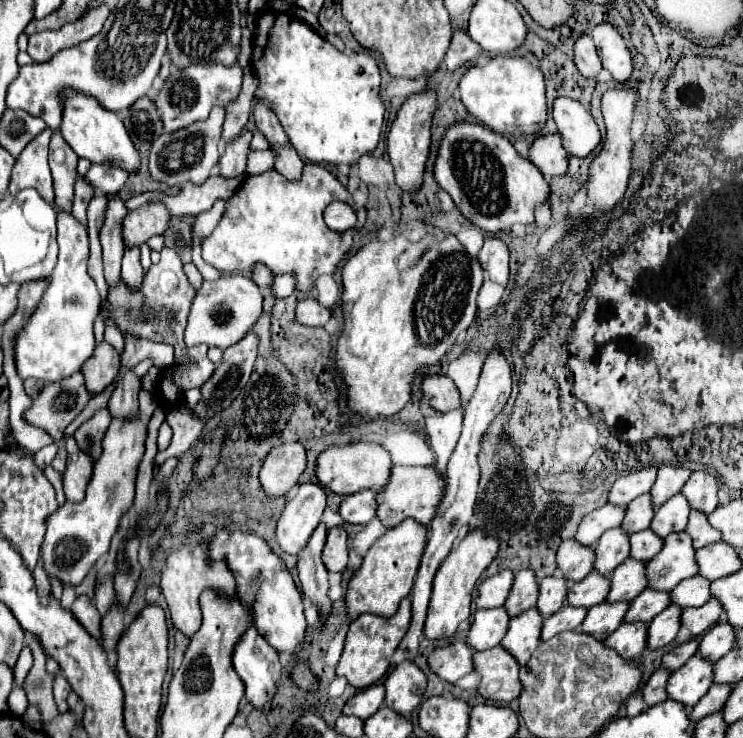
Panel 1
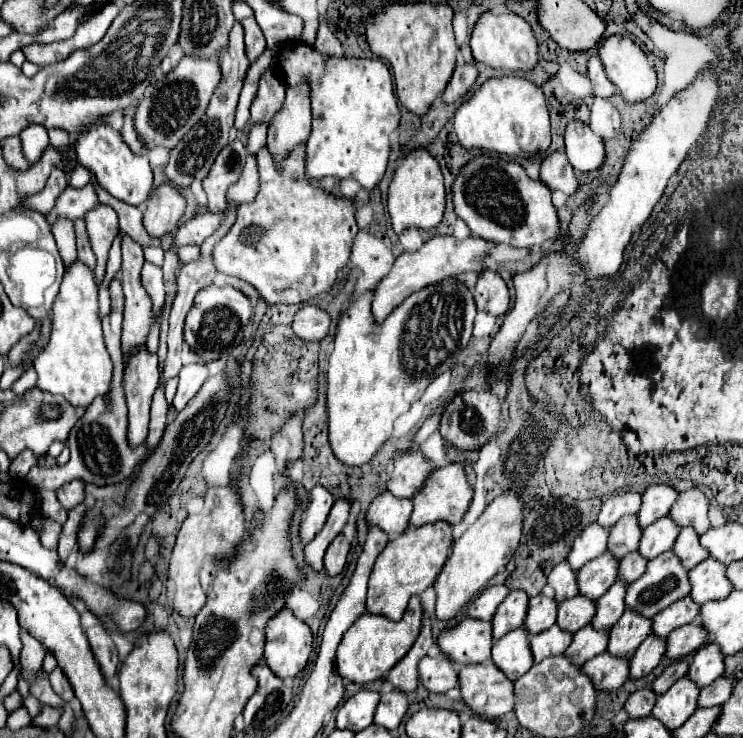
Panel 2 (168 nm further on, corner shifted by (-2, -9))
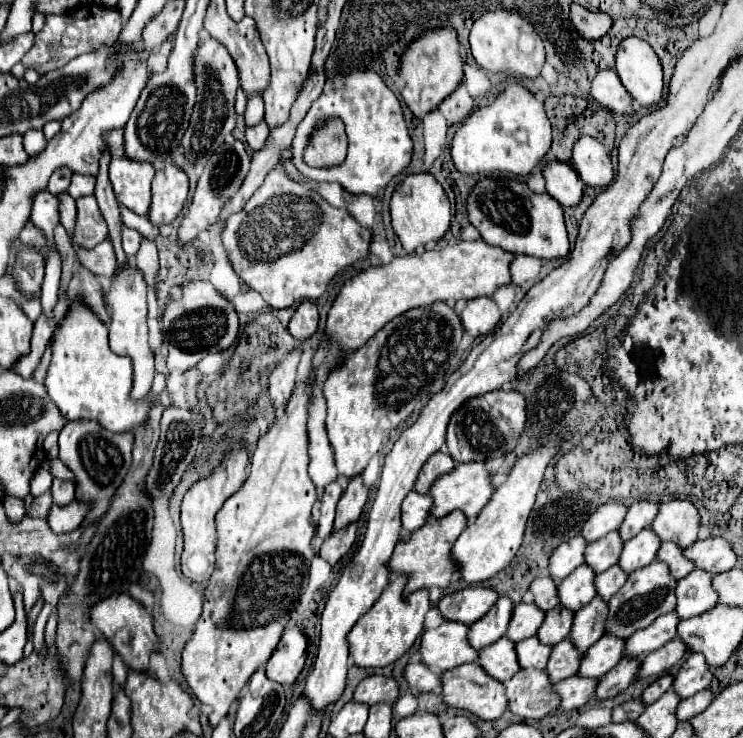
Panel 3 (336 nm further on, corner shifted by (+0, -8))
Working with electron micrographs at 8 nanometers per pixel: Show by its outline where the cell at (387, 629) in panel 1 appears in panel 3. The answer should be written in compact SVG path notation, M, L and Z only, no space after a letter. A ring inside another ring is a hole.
M402 575L392 579L382 591L382 597L378 597L378 601L374 603L374 609L370 609L370 613L364 613L358 619L358 625L354 625L354 629L348 633L348 649L356 667L376 669L398 661L414 645L420 631L424 629L424 617L430 609L428 591L414 591L404 599L404 583L406 577Z

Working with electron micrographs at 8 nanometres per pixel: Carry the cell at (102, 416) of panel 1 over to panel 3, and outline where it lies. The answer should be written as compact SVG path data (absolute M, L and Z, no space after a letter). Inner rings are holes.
M68 421L66 427L60 431L60 461L76 475L76 497L80 501L92 501L94 507L88 513L86 521L94 521L94 517L100 517L108 509L108 499L120 483L124 481L130 463L132 463L132 445L134 435L132 433L112 433L104 429L98 421Z

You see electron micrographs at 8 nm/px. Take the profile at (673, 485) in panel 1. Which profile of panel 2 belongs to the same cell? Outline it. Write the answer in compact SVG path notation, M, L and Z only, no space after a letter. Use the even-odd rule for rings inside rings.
M658 484L658 486L650 486L644 494L642 494L642 506L638 510L638 526L646 528L652 522L656 522L658 518L666 516L668 510L672 508L672 504L676 502L678 492L672 486L666 484Z

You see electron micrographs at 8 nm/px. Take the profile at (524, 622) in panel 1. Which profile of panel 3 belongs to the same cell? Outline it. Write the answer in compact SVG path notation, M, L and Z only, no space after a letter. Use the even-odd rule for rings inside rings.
M506 637L498 639L494 645L486 649L480 649L480 663L484 671L498 681L508 681L514 673L520 671L514 641Z

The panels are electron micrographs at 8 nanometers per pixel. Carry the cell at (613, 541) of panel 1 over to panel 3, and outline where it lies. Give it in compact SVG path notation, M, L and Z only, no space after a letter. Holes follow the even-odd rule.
M588 565L574 569L574 573L570 573L570 577L566 577L558 585L560 605L568 607L572 611L578 611L584 605L588 605L596 597L594 577L596 577L596 573Z

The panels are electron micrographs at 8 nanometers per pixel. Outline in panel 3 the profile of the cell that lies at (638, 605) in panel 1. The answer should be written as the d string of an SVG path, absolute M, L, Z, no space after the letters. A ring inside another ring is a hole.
M612 633L600 637L586 651L586 657L582 659L578 675L580 677L604 677L624 657L624 645L626 645L626 639L614 637Z

